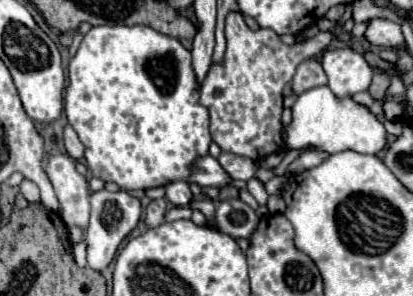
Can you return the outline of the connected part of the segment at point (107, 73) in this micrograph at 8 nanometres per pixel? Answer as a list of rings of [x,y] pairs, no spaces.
[[[146,25],[92,27],[84,35],[76,55],[70,59],[67,70],[64,111],[68,117],[68,123],[74,127],[74,131],[78,133],[78,137],[84,145],[84,159],[86,159],[86,165],[94,177],[98,177],[102,181],[114,181],[122,189],[150,189],[150,187],[164,187],[172,181],[188,181],[194,161],[208,153],[208,145],[212,139],[210,139],[210,131],[208,131],[208,111],[198,103],[200,91],[196,87],[196,73],[192,71],[192,55],[178,39],[172,39],[168,35],[160,35],[158,31],[152,31],[152,27],[146,27]]]

